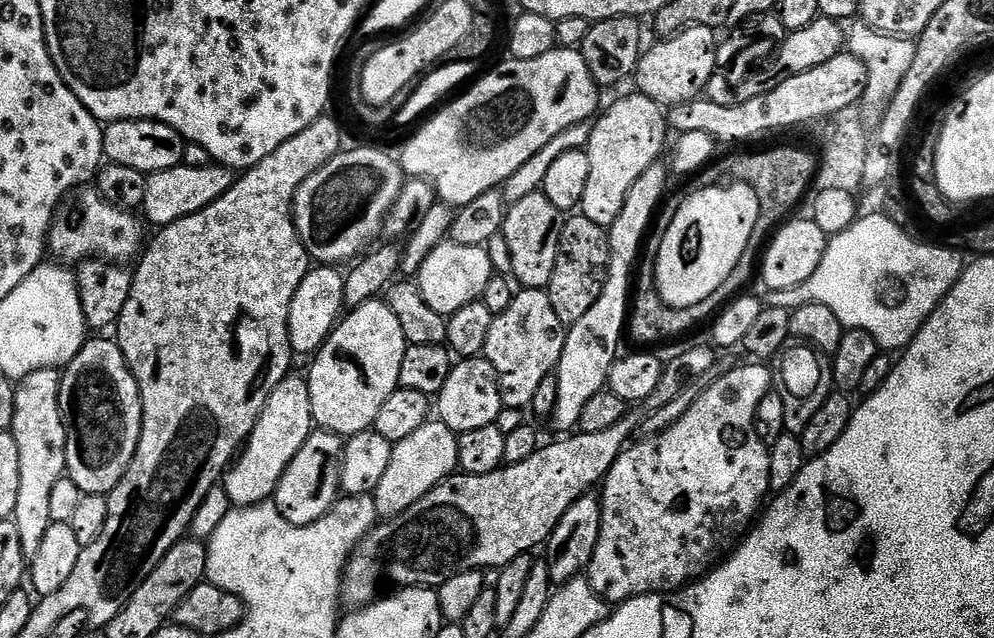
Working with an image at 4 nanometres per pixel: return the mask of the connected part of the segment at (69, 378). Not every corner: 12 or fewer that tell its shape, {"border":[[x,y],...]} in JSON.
{"border":[[115,339],[63,369],[66,472],[107,496],[136,453],[138,382]]}

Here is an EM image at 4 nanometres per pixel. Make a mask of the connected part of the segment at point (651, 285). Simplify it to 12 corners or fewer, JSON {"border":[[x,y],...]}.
{"border":[[661,203],[642,245],[626,332],[637,345],[660,344],[702,320],[672,308],[656,285],[660,240],[673,205]]}

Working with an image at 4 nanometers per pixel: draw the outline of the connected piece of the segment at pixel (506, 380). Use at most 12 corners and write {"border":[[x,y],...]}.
{"border":[[547,291],[493,315],[483,359],[505,409],[527,409],[566,326]]}

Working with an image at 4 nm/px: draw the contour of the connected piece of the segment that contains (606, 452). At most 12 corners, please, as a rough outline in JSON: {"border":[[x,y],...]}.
{"border":[[641,413],[453,474],[352,549],[340,604],[439,589],[545,543]]}

